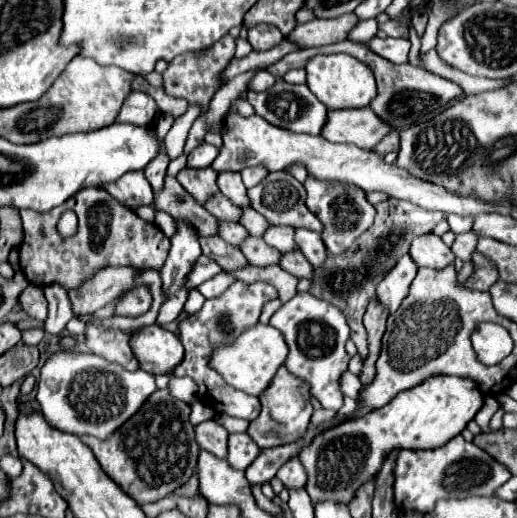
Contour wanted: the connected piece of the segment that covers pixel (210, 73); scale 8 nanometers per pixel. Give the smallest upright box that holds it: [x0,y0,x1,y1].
[164,34,234,114]

